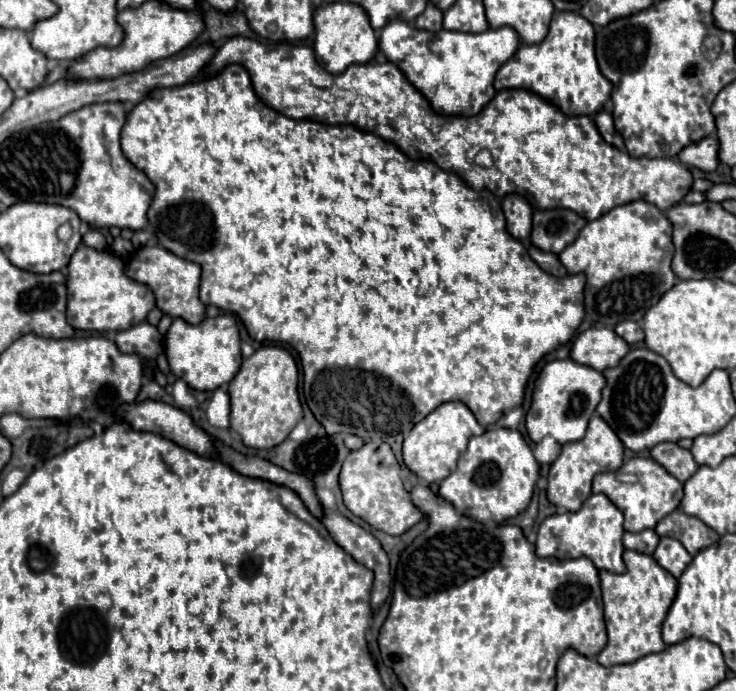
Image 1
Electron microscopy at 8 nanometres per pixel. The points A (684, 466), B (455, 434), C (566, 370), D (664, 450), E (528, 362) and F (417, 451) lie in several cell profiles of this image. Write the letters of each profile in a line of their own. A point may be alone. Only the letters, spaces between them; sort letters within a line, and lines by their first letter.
A D
B F
C
E

